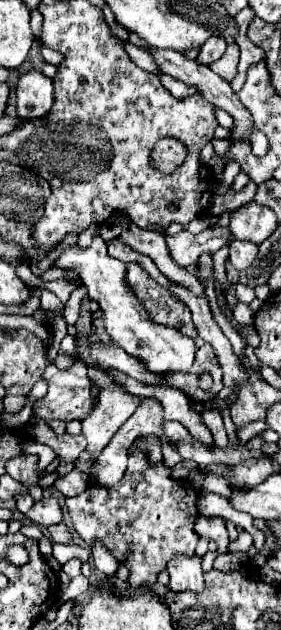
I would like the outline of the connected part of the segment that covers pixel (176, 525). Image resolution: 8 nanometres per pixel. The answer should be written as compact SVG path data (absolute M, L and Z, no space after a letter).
M136 440L128 452L128 468L126 468L124 480L120 480L116 488L100 488L100 484L90 482L82 494L74 498L66 498L66 508L78 536L86 544L100 540L118 558L120 564L128 566L130 570L128 584L136 590L140 588L142 582L150 582L150 584L156 582L156 576L166 568L170 558L182 556L182 554L194 556L194 548L198 542L198 536L194 532L194 522L198 518L196 492L192 488L172 484L172 480L174 480L172 470L168 466L164 466L162 462L148 464L148 448L144 448L144 440Z

